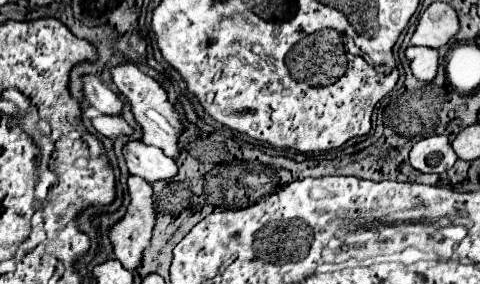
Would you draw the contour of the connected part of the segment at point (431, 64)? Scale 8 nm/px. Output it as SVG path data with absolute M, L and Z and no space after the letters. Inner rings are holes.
M408 46L406 58L410 62L410 70L416 80L430 82L436 76L438 68L438 50L428 47Z

